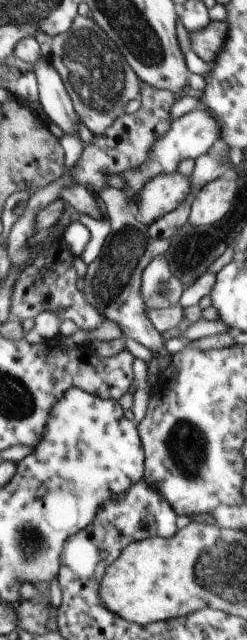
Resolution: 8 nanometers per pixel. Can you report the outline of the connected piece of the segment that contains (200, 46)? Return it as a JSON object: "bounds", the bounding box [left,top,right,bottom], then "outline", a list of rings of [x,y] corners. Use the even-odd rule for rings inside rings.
{"bounds":[189,21,226,63],"outline":[[[210,21],[207,28],[189,33],[191,50],[204,63],[214,63],[226,39],[226,22]]]}

